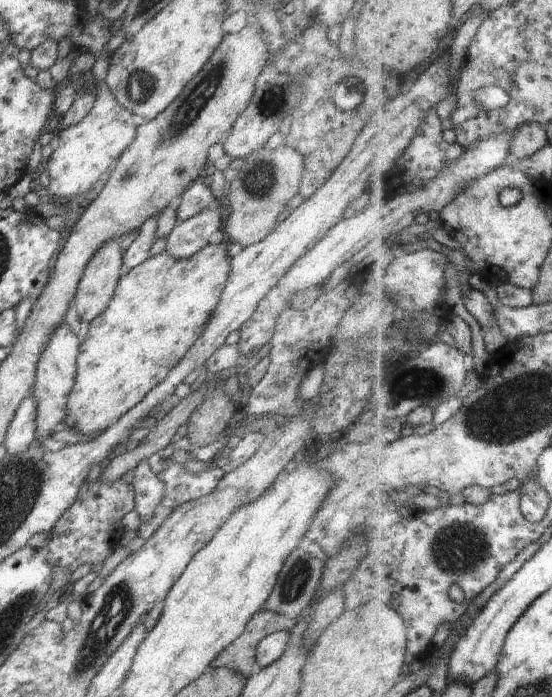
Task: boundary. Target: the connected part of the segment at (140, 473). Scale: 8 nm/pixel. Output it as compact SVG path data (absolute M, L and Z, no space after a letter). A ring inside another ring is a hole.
M144 458L138 462L131 484L134 488L134 510L138 512L140 524L146 524L164 496L164 482L152 472L148 459Z

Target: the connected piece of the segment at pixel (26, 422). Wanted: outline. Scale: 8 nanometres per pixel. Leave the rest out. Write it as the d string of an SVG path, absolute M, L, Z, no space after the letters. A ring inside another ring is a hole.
M32 393L22 400L3 442L6 452L16 456L24 452L36 438L36 400Z

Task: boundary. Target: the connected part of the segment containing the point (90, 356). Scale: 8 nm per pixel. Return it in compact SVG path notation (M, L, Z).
M220 242L219 244L206 245L202 250L192 254L190 258L186 259L176 259L172 258L170 254L165 252L156 255L155 257L150 257L148 260L140 263L130 270L126 275L120 277L118 281L116 292L112 296L112 302L110 306L106 308L104 314L100 314L100 318L96 318L94 322L90 322L88 335L86 340L79 345L79 353L77 356L77 369L75 376L75 383L72 387L72 392L68 395L67 406L68 414L64 418L63 427L72 428L76 432L82 432L86 436L92 436L92 434L100 434L104 432L110 422L118 420L123 414L126 414L133 406L136 406L139 402L144 400L146 396L155 386L158 386L160 382L164 380L170 374L170 371L184 358L185 354L194 346L194 343L201 334L204 334L204 329L207 322L210 320L212 314L216 310L218 303L220 302L220 297L222 296L222 291L224 286L226 286L226 281L228 280L228 275L230 274L230 257L227 252L228 242Z

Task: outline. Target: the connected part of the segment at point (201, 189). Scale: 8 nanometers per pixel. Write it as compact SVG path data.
M196 180L190 188L186 189L176 203L177 224L186 222L189 218L200 214L200 211L217 205L210 187L200 180Z

